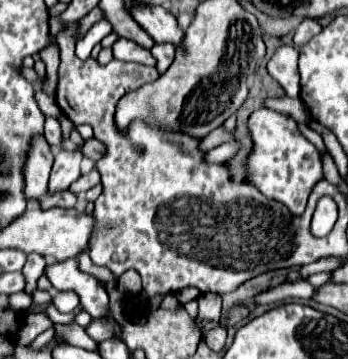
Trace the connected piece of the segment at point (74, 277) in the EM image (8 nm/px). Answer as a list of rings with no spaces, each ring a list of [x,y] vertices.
[[[75,259],[69,261],[61,261],[61,263],[53,263],[45,267],[45,275],[47,279],[53,283],[53,287],[57,291],[75,291],[81,297],[81,305],[83,309],[91,315],[91,317],[103,317],[109,311],[109,295],[103,287],[97,285],[97,279],[89,273],[83,273],[77,267]]]

